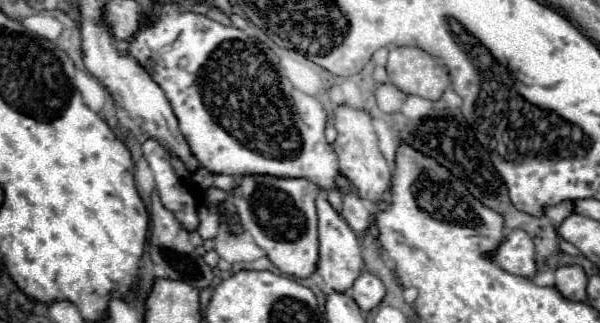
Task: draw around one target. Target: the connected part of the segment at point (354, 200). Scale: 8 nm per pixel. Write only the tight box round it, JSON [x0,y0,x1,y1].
[337,176,388,238]

